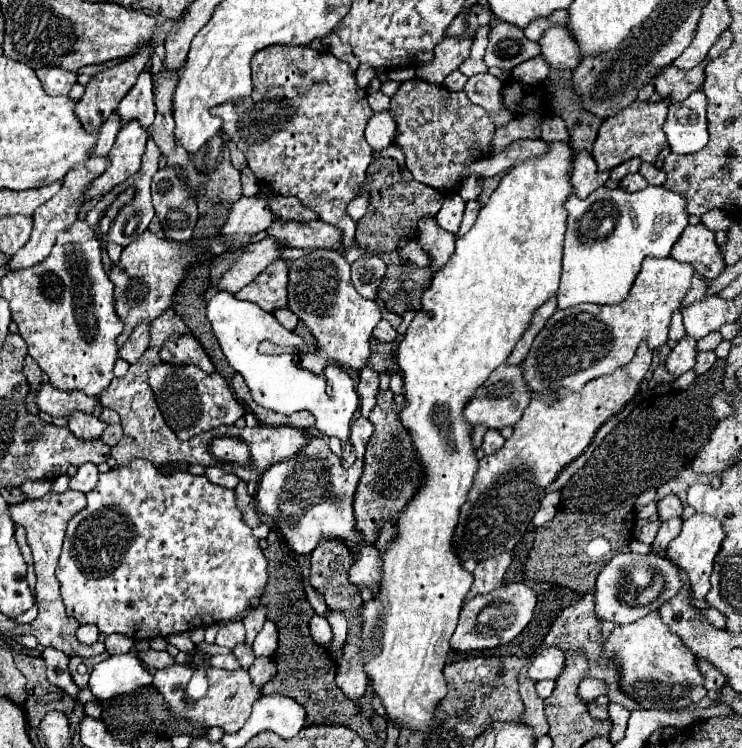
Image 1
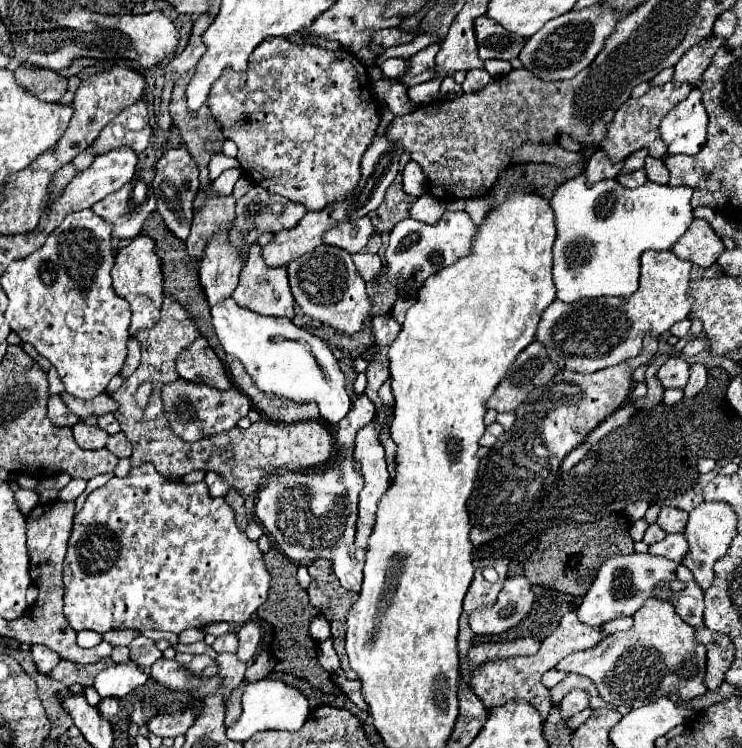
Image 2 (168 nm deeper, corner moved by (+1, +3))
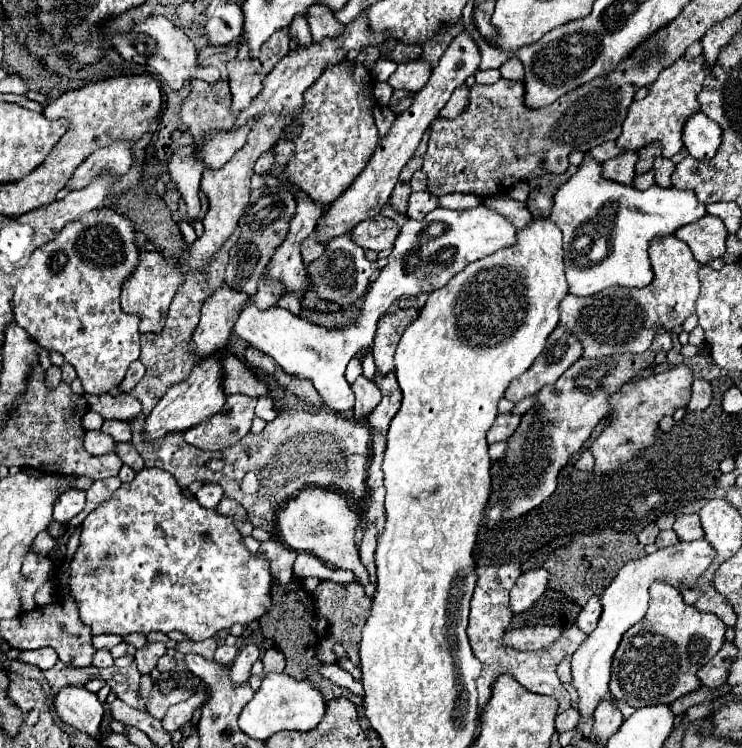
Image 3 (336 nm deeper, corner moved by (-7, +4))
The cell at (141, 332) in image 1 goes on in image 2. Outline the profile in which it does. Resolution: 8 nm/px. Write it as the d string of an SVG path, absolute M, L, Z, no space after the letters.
M131 337L129 343L127 343L127 347L129 347L129 355L127 355L127 361L125 361L125 365L123 365L121 373L119 373L123 379L127 379L127 377L131 377L131 375L135 373L135 369L137 369L137 365L139 365L139 357L141 357L139 341L135 341L135 339Z

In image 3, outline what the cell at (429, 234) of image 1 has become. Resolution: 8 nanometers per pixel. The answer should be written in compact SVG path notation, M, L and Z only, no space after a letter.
M413 192L407 208L407 216L415 220L423 220L431 210L439 208L439 198L431 196L429 192Z

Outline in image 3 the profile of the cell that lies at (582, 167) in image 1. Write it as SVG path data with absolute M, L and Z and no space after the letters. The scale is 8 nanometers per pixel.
M623 152L621 156L603 162L603 176L607 180L629 186L631 180L635 178L635 162L637 162L637 152Z

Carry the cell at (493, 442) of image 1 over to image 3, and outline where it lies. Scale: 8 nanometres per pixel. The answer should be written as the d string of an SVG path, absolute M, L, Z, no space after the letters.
M511 412L499 414L499 416L495 418L493 428L487 432L487 442L493 444L493 442L503 442L503 440L507 440L507 438L515 432L519 420L521 420L521 418L519 418L517 414L511 414Z

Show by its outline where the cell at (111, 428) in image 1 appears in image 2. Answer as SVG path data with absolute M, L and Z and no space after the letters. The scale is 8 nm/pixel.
M123 433L111 435L105 447L107 447L113 455L117 455L119 459L121 459L121 457L129 457L129 455L131 455L131 443L127 441L127 437L125 437Z

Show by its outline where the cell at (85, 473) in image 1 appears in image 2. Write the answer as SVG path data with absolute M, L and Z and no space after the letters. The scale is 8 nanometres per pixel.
M71 479L71 483L67 487L63 487L57 495L59 501L75 501L87 487L87 481L85 479Z

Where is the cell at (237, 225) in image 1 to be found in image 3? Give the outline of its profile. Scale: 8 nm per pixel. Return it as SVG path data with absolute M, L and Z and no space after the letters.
M223 282L221 288L205 300L199 326L193 334L193 344L195 344L193 348L199 354L211 356L217 350L225 348L227 338L229 338L247 298L249 298L247 294L243 294L239 290L231 290Z

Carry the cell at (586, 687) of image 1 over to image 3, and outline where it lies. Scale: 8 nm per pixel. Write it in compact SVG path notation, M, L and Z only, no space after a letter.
M569 708L557 716L557 732L573 730L575 724L579 724L579 712L575 708Z

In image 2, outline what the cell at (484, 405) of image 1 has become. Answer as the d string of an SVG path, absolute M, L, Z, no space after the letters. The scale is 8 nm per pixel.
M533 341L523 353L519 353L513 369L497 385L493 397L487 401L487 407L495 409L497 413L515 411L535 387L551 381L557 371L559 367L547 357L545 347L539 345L539 341Z

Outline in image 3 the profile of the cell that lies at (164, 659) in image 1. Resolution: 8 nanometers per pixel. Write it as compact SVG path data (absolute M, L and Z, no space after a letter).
M153 642L153 644L145 644L143 648L137 648L137 652L135 652L135 664L137 664L139 672L141 674L149 674L155 668L157 660L165 654L165 650L167 648L161 642Z

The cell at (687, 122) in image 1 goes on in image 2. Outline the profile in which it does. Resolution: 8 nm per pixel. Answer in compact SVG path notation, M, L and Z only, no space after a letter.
M693 89L661 121L661 137L669 145L669 155L697 155L707 141L707 111L701 105L701 91Z

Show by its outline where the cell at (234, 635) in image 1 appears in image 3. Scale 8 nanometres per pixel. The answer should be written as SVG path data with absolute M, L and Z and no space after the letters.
M223 644L223 646L219 646L217 652L215 652L215 660L223 662L225 666L231 666L233 660L235 660L235 656L237 656L237 646L227 646L227 644Z

